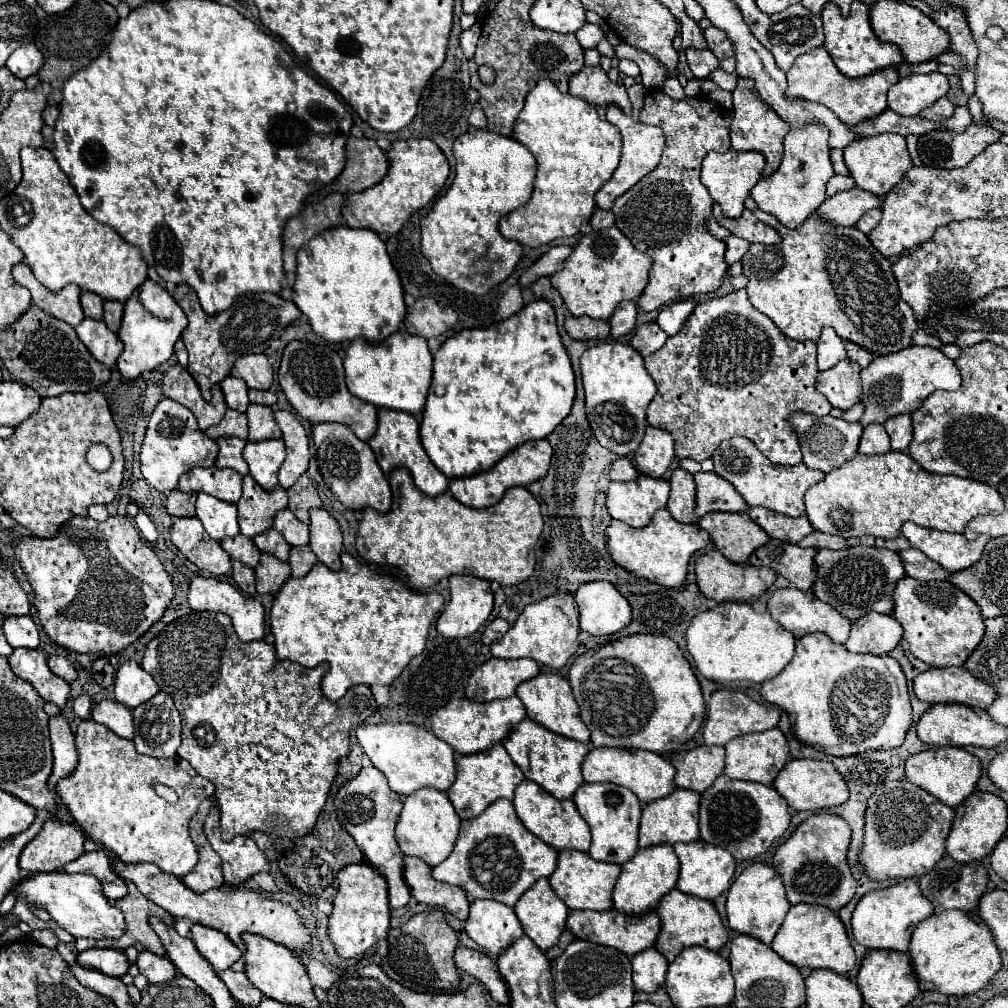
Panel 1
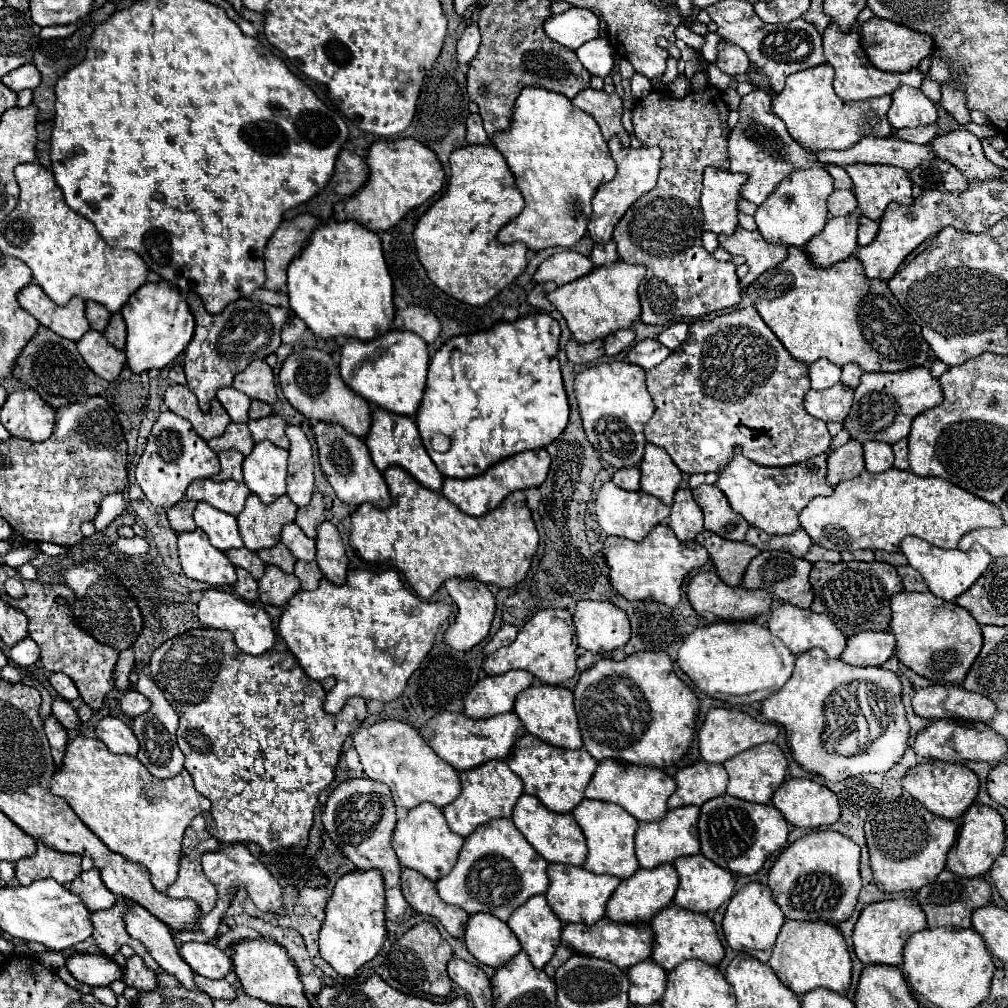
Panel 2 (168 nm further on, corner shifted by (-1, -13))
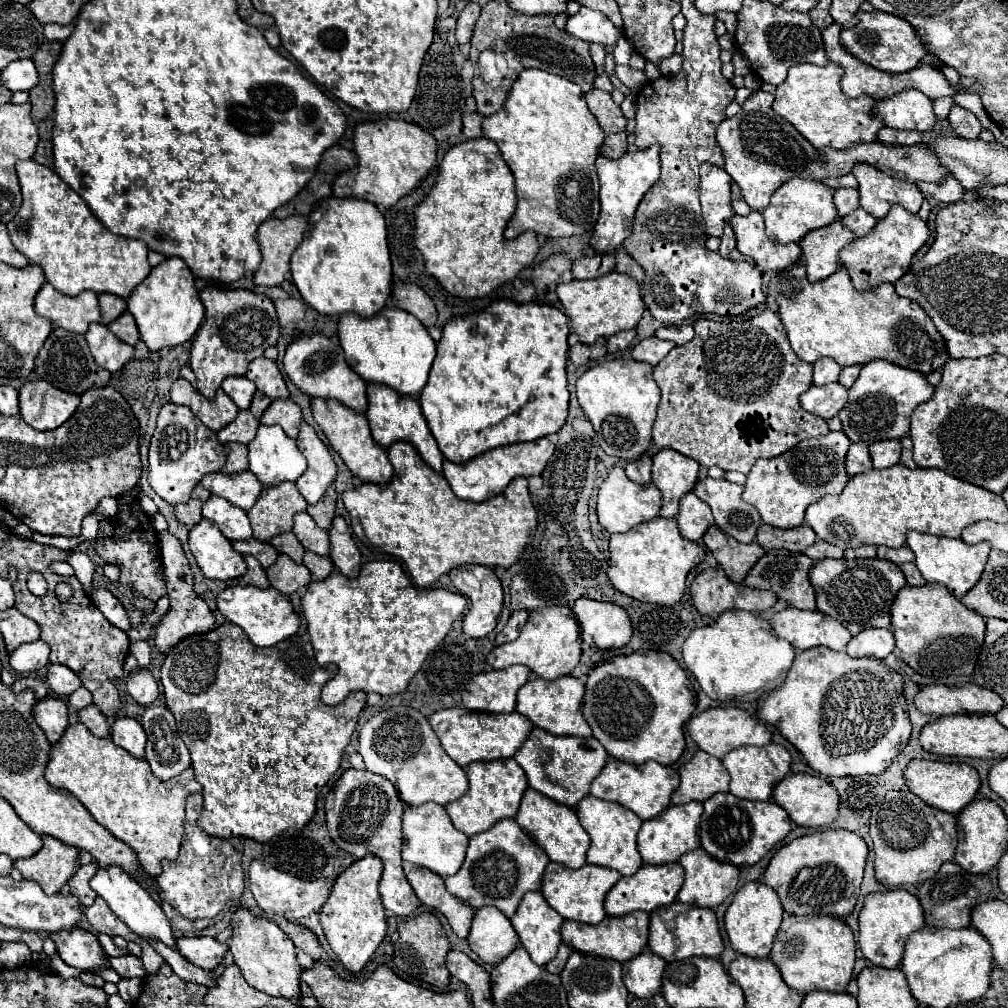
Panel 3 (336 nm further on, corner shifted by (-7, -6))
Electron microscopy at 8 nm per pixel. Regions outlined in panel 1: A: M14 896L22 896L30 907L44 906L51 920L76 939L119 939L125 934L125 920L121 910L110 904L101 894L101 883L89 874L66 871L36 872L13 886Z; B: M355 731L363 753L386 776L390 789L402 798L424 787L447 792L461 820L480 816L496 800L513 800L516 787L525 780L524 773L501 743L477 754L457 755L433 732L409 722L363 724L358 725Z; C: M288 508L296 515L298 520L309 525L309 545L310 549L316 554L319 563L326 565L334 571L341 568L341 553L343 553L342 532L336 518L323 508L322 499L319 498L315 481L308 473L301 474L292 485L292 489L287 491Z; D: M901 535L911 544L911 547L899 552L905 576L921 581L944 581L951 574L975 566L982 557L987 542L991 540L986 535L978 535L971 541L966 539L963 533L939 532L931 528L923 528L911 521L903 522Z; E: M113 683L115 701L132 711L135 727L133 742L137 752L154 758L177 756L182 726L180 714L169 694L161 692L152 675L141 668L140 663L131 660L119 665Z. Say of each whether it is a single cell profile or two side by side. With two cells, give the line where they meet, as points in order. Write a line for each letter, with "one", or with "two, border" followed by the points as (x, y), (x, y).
A: one
B: two, border (456, 754), (454, 756), (456, 774), (454, 781), (447, 791)
C: two, border (322, 507), (313, 507), (308, 512), (309, 524)
D: two, border (911, 547), (915, 547), (924, 553), (948, 575)
E: two, border (160, 691), (150, 699), (137, 705), (132, 711)

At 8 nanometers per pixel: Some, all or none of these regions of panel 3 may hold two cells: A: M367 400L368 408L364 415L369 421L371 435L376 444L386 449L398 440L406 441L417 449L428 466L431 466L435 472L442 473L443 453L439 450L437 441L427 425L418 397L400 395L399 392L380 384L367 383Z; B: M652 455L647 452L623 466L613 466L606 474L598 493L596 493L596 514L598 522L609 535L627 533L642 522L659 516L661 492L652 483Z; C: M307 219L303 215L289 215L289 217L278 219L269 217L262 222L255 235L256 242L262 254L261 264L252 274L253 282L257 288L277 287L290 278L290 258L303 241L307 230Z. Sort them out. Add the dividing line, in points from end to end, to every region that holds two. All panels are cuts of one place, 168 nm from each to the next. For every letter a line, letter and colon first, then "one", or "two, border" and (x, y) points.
A: one
B: two, border (623, 466), (625, 474), (630, 479), (638, 483), (650, 481)
C: one

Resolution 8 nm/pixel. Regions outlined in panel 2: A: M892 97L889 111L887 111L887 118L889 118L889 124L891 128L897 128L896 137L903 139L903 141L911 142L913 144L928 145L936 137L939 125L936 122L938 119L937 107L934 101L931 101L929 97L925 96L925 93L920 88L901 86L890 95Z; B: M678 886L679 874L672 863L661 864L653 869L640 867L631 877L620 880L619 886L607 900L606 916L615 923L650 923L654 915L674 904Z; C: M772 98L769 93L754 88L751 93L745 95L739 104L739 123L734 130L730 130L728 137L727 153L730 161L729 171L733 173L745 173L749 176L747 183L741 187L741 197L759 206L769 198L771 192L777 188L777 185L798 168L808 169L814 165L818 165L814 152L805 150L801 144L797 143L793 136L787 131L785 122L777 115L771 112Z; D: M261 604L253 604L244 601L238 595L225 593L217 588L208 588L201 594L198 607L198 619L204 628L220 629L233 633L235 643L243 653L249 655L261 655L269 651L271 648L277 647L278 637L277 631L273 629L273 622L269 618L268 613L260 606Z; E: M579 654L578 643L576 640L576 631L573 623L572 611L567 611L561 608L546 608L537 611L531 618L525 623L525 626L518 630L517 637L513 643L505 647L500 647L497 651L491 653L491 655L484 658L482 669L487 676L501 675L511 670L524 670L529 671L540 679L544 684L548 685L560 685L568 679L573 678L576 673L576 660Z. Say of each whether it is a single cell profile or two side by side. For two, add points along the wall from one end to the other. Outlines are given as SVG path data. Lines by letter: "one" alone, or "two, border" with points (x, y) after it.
A: two, border (935, 122), (904, 127), (898, 130)
B: one
C: one
D: one
E: one

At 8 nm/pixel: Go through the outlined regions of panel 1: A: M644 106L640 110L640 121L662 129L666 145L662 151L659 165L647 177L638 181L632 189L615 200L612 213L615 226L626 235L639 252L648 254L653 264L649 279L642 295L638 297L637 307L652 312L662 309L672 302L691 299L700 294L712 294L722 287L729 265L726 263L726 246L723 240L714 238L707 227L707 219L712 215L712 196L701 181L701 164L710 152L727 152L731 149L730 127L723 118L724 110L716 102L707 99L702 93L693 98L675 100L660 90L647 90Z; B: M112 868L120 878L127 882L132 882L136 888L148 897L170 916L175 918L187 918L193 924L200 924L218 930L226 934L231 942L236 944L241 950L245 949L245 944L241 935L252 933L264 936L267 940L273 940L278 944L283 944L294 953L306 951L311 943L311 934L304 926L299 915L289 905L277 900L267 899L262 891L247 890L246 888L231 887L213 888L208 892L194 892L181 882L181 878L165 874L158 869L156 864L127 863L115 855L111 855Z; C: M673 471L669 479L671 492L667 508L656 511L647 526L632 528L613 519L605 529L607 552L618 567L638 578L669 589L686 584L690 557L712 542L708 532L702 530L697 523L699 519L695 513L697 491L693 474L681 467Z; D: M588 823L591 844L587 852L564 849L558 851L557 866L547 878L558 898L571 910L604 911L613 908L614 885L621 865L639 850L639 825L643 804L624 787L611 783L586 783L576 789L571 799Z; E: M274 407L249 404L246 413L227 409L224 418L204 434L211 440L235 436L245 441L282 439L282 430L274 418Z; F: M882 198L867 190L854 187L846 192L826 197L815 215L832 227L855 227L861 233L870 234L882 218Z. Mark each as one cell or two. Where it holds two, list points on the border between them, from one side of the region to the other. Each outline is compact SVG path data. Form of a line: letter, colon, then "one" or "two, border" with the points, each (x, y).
A: one
B: one
C: two, border (667, 508), (677, 521), (696, 523)
D: two, border (587, 852), (593, 859), (609, 861), (620, 865)
E: two, border (245, 413), (247, 427), (248, 440)
F: two, border (880, 207), (868, 209), (857, 220), (854, 224), (855, 226)

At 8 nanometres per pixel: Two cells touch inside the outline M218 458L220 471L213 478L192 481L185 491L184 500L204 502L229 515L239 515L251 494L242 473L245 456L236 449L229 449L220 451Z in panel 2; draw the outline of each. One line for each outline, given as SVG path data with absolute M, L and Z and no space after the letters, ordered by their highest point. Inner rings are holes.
M229 449L226 451L220 451L218 453L220 462L220 471L216 475L213 475L213 480L227 481L233 480L238 482L244 482L242 466L245 456L239 453L236 449Z
M212 478L195 479L185 491L184 500L204 502L212 507L239 515L245 506L251 490L244 482L233 480L214 481Z

